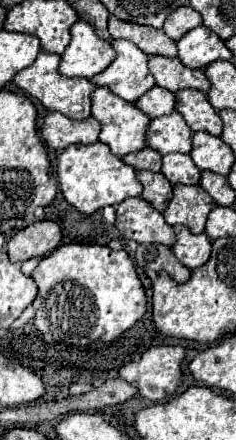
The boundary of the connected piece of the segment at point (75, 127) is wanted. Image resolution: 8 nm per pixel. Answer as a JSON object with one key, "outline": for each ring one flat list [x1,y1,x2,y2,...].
{"outline":[[48,113,40,127,42,141,52,149,64,149,74,143,90,145,98,141,98,135,100,135,100,123,94,117,76,121,62,117,60,113]]}

